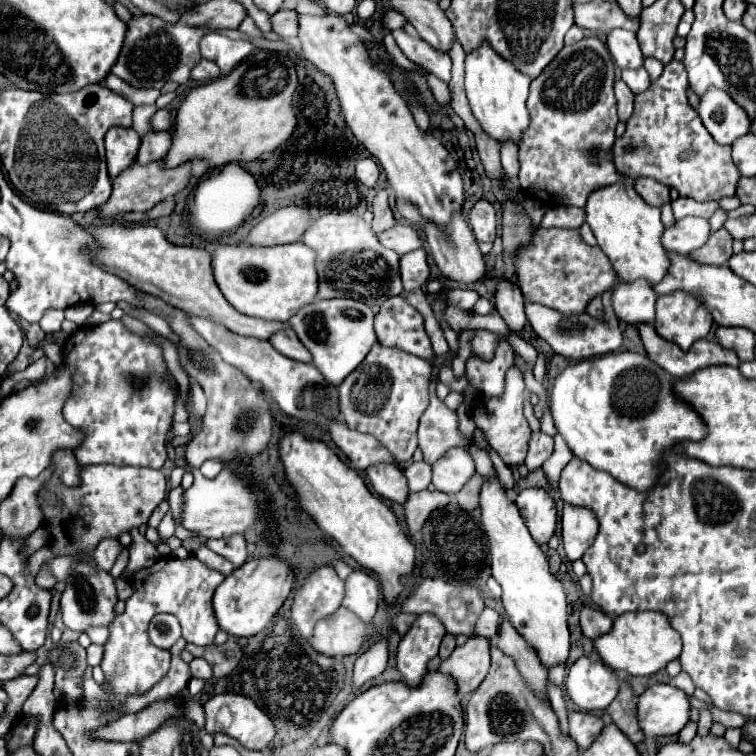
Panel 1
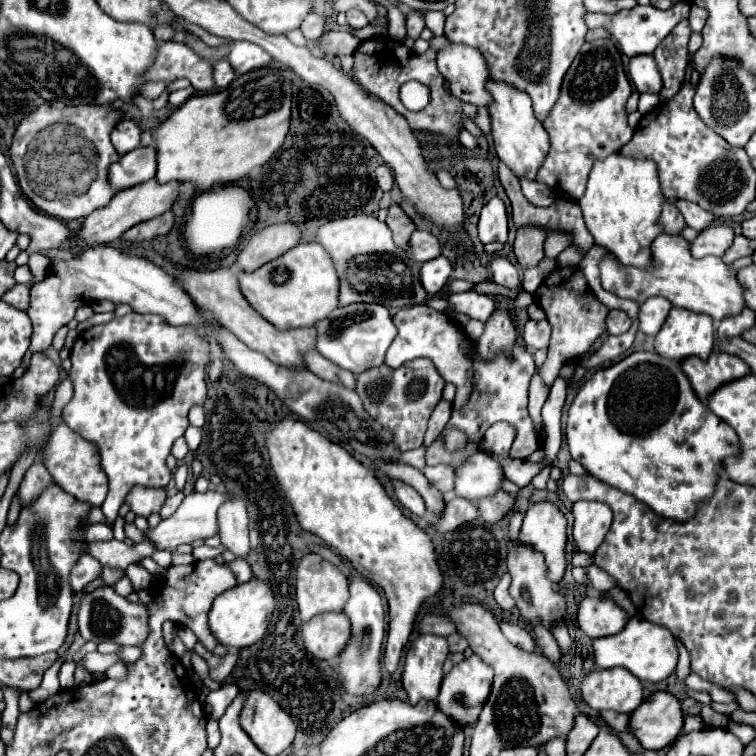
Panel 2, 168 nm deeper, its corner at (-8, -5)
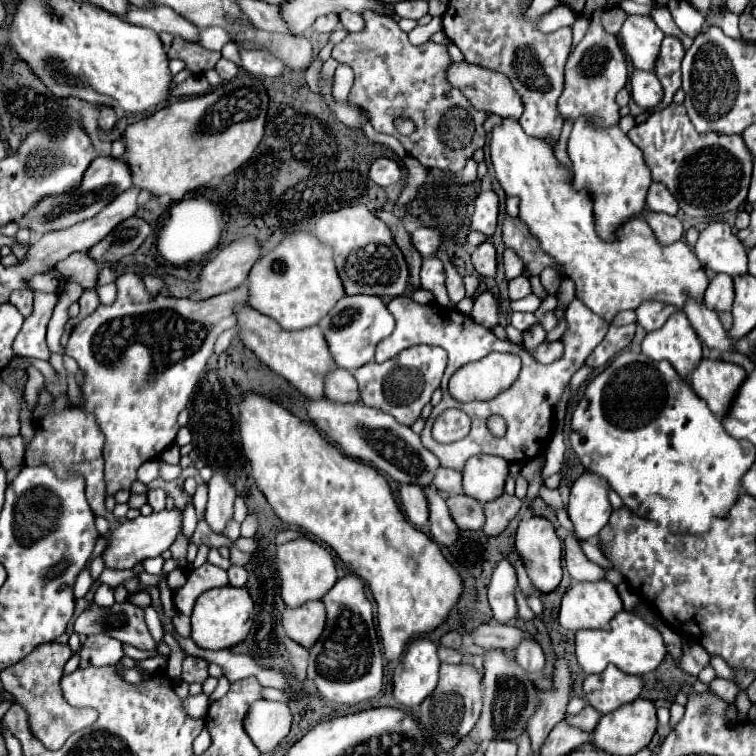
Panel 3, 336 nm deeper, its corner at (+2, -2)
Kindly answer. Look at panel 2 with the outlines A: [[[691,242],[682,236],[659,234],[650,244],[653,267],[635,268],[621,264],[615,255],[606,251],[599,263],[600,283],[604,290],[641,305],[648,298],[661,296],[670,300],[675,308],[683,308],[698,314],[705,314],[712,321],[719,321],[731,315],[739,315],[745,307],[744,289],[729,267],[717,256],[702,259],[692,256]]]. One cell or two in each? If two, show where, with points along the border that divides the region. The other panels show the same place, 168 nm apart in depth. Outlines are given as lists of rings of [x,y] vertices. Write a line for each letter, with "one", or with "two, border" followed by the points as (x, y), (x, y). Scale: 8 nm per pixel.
A: one

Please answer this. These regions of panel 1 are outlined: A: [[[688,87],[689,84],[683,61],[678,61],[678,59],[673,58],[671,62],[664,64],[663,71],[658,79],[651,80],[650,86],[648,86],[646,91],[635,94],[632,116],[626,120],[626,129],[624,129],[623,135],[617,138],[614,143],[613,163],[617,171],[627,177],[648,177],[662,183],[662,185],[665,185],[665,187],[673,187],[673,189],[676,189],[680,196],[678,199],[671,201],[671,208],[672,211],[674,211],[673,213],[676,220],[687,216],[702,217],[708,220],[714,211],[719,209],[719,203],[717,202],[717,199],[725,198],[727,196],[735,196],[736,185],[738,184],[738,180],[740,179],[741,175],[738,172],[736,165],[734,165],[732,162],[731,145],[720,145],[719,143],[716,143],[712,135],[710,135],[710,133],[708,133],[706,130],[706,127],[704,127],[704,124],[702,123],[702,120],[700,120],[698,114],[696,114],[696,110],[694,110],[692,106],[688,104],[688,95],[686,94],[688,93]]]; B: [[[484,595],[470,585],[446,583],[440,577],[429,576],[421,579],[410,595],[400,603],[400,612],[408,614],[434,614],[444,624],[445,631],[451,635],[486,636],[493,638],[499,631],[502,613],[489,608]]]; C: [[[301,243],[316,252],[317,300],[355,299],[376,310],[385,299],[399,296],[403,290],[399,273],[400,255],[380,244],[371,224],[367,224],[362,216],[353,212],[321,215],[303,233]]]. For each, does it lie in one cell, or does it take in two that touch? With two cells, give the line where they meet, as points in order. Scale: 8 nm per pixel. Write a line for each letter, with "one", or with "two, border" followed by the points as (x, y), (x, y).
A: two, border (679, 197), (687, 196), (701, 201), (716, 201)
B: two, border (486, 605), (475, 620), (475, 635)
C: one

